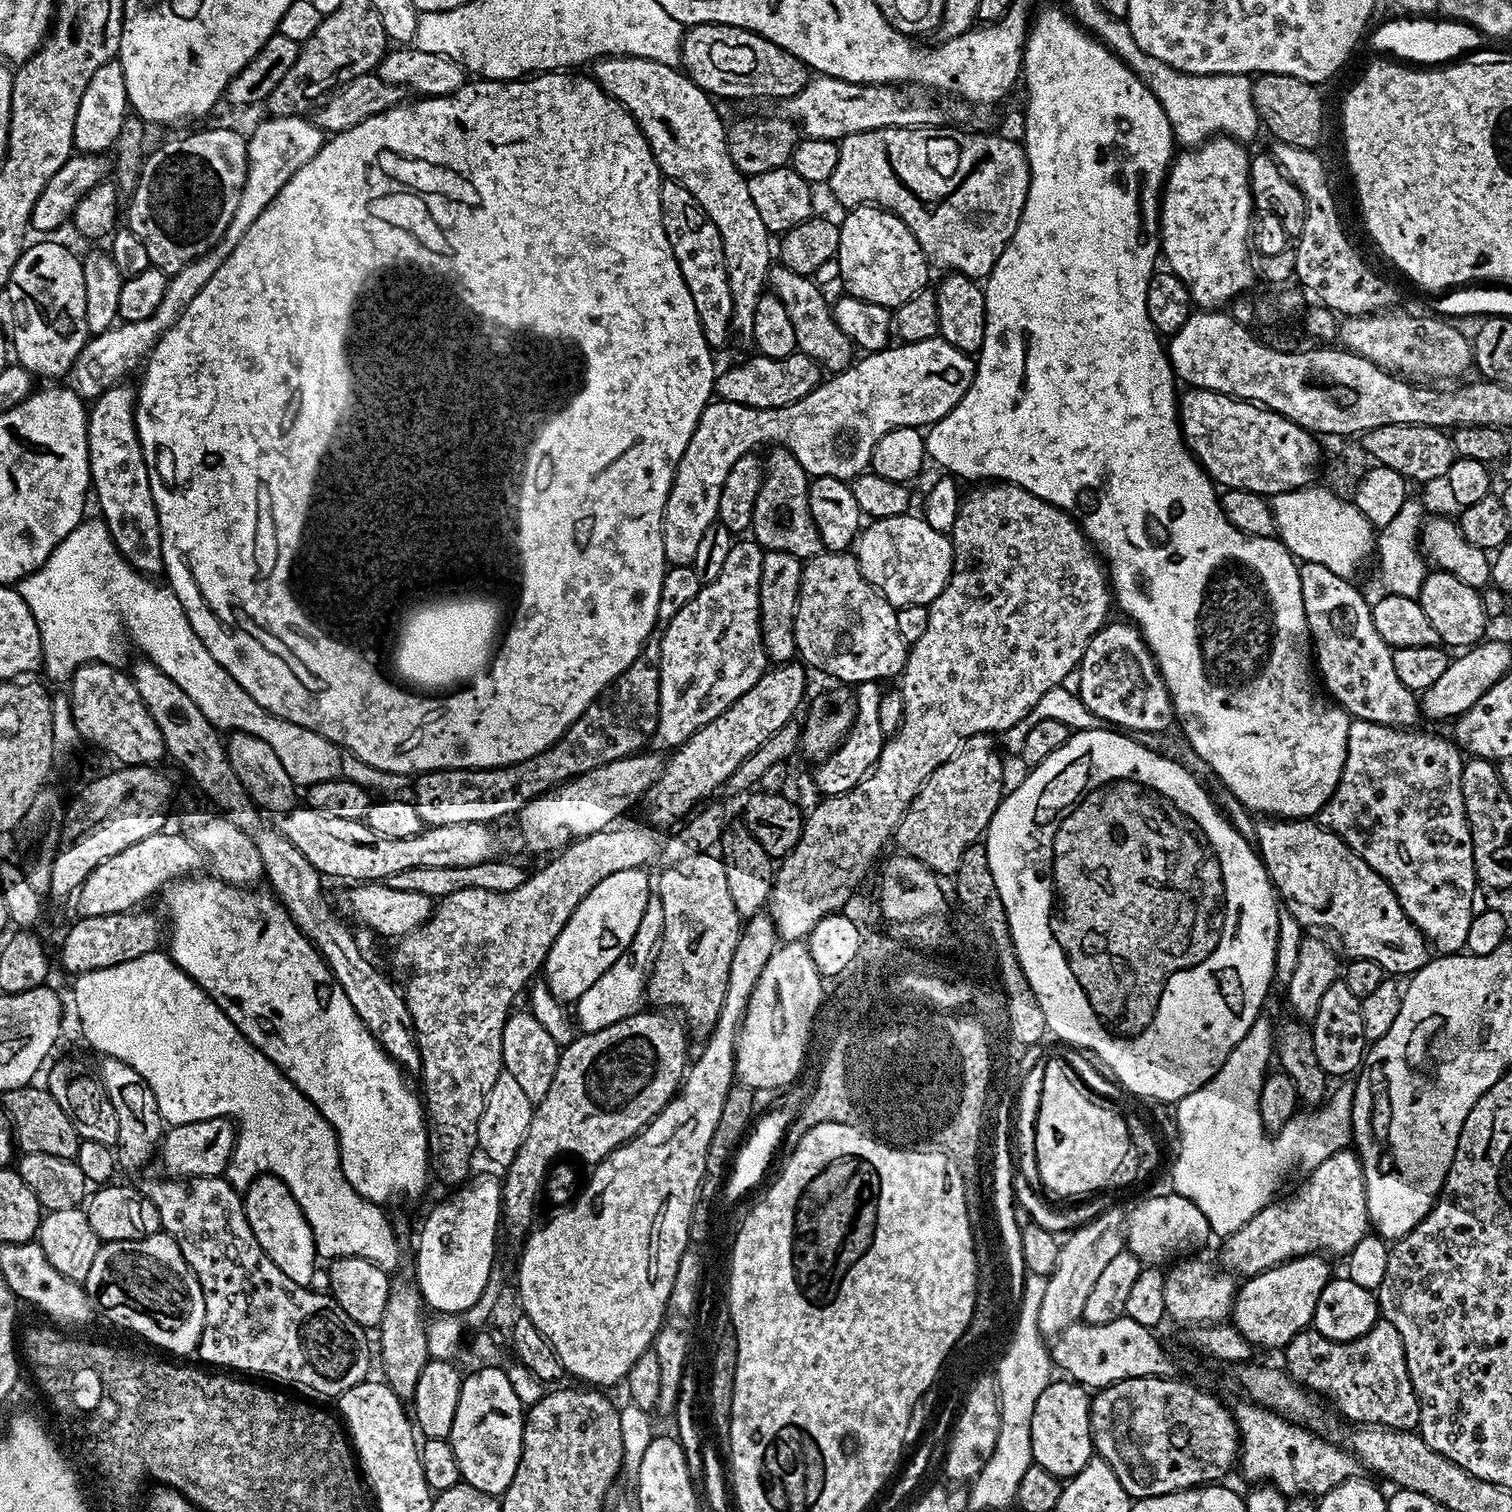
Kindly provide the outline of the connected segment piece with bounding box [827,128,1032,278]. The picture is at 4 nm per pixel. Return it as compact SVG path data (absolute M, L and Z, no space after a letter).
M892 128L850 134L839 141L838 166L834 166L834 174L827 182L833 198L845 204L848 210L862 204L874 204L902 218L910 234L918 238L918 246L922 246L929 265L936 267L937 264L940 268L948 268L944 270L949 273L961 276L988 277L1002 250L1006 250L1012 240L1014 230L1018 230L1026 206L1032 175L1023 143L1009 138L1000 146L1000 162L1008 160L1008 172L1004 176L972 174L970 166L968 176L964 176L950 192L938 198L922 198L902 176L898 176L896 168L890 168L888 150L884 148L886 140L896 140L896 136L892 138Z

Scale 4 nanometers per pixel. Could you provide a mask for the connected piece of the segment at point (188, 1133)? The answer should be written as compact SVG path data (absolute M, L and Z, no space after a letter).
M227 1116L206 1118L198 1122L171 1125L163 1133L158 1145L158 1160L165 1177L189 1180L197 1176L224 1176L232 1162L232 1152L236 1149L237 1125Z

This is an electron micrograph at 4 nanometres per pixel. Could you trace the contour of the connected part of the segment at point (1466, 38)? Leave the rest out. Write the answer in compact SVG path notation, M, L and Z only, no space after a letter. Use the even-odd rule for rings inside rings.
M1396 18L1373 27L1372 48L1376 52L1385 52L1385 57L1407 62L1412 66L1444 66L1459 61L1467 52L1480 48L1486 43L1485 37L1476 28L1462 24L1451 18Z

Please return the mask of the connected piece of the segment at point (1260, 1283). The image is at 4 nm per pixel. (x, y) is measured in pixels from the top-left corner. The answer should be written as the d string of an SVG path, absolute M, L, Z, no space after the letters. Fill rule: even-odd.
M1323 1255L1295 1257L1256 1276L1249 1276L1236 1289L1236 1298L1232 1301L1230 1324L1241 1332L1242 1338L1257 1349L1276 1348L1282 1350L1294 1338L1294 1334L1305 1331L1316 1312L1316 1299L1324 1292L1328 1284L1328 1264Z

